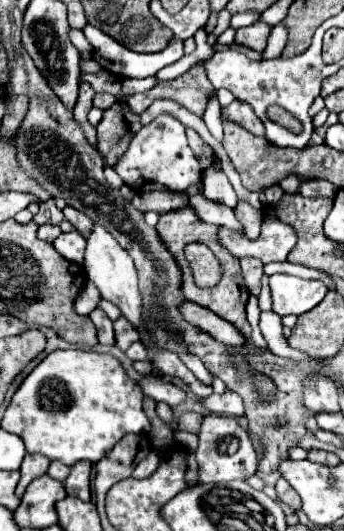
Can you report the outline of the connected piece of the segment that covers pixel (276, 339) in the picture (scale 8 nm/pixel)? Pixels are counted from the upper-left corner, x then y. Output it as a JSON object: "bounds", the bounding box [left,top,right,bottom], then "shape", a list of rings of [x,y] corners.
{"bounds":[258,312,321,363],"shape":[[[262,312],[258,326],[260,326],[260,332],[262,332],[262,336],[264,336],[266,344],[268,344],[268,350],[272,354],[286,356],[286,358],[292,358],[292,360],[314,359],[318,363],[321,361],[319,358],[312,358],[306,353],[298,352],[298,350],[294,350],[294,348],[288,346],[286,338],[282,334],[282,328],[284,328],[282,320],[280,320],[280,316],[276,312]]]}

